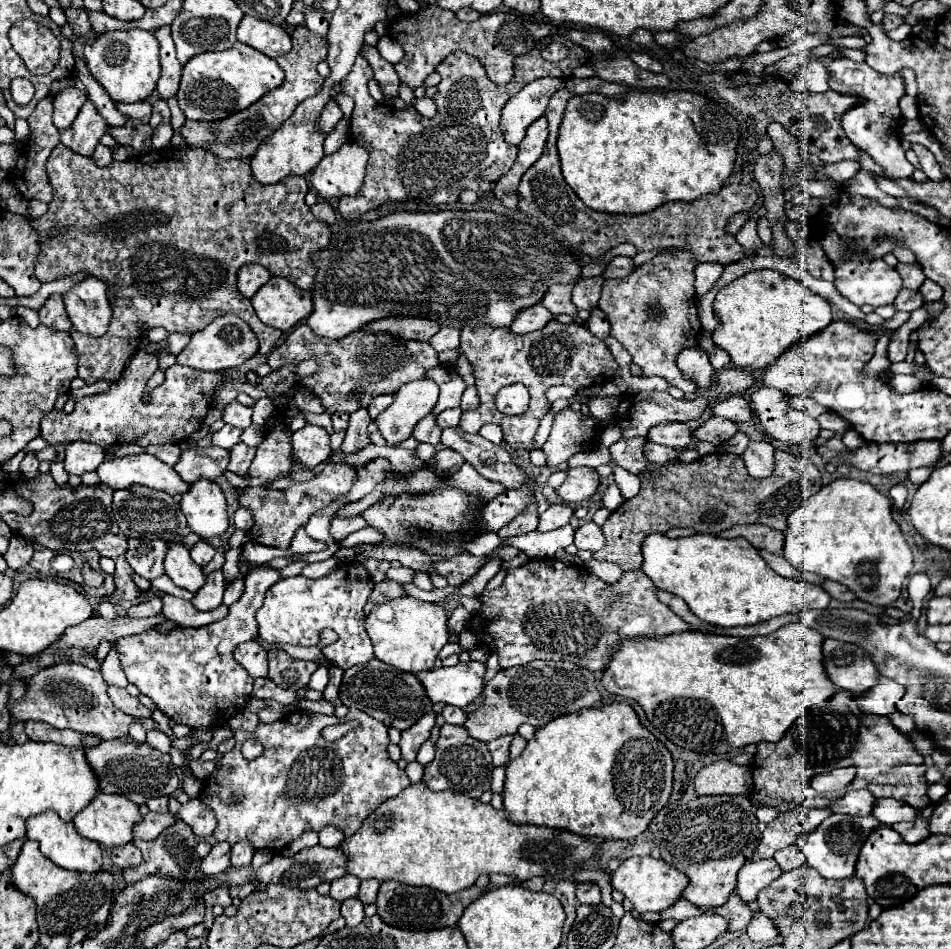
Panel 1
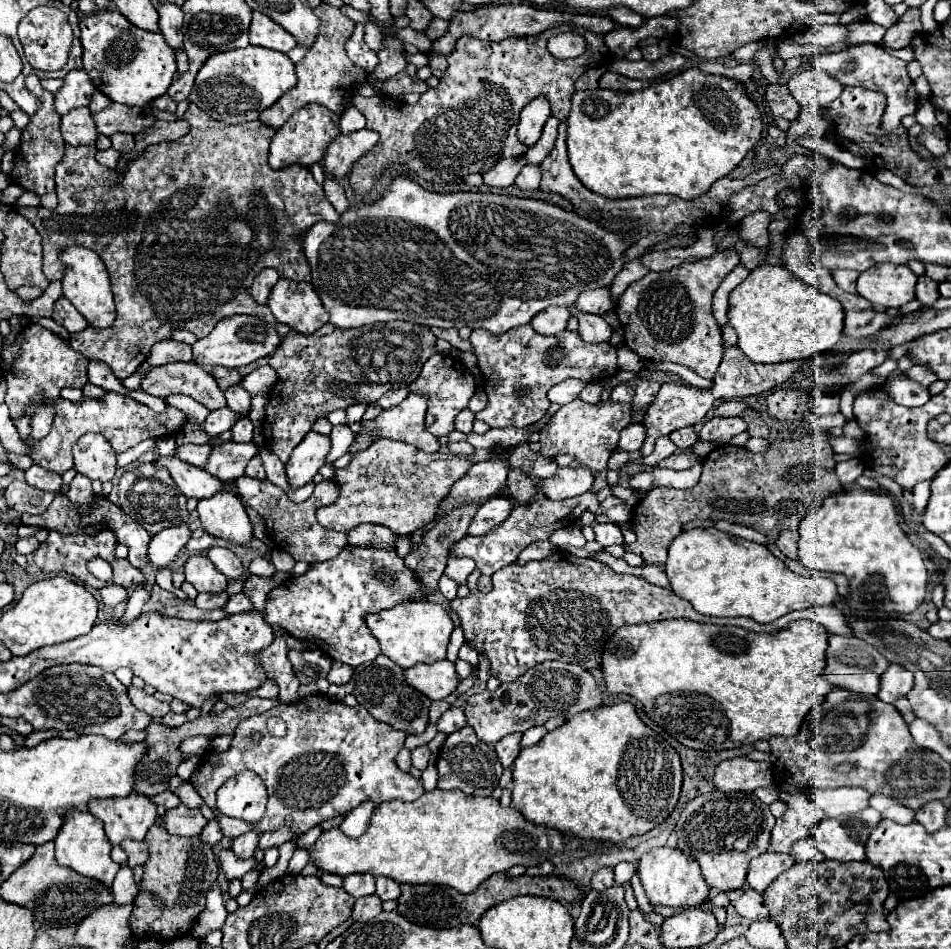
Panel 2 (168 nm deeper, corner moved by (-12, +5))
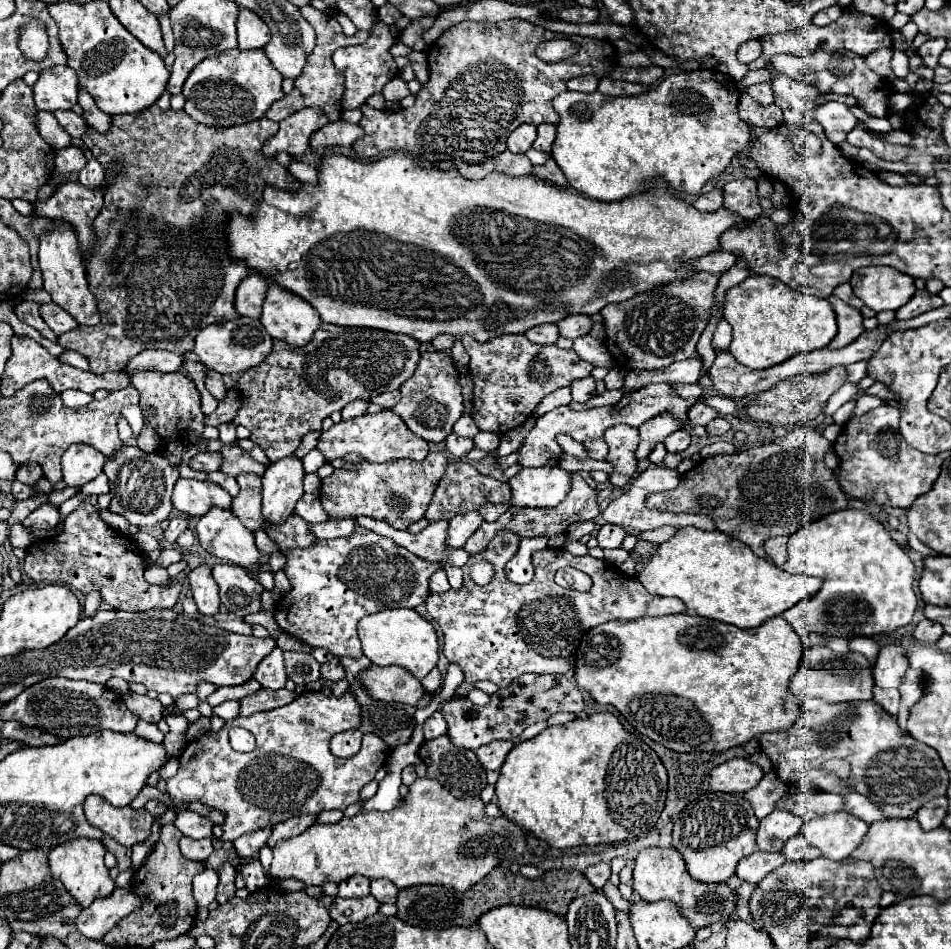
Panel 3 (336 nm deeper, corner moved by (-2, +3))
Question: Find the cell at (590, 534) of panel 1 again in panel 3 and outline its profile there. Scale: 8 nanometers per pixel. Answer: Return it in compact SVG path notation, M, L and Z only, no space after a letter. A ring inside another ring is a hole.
M606 523L606 525L602 525L598 531L596 531L596 539L598 539L598 545L602 547L602 549L616 549L616 547L620 547L620 543L622 543L622 539L626 537L626 533L624 533L624 529L622 527L618 527L618 525L612 525L612 523Z

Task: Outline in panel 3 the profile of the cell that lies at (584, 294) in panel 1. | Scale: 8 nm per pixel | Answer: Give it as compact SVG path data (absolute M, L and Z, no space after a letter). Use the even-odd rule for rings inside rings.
M574 313L574 315L568 315L568 317L560 319L556 325L558 325L558 329L560 329L560 335L562 335L562 337L576 339L576 337L586 335L586 333L592 329L592 319L590 319L588 315Z

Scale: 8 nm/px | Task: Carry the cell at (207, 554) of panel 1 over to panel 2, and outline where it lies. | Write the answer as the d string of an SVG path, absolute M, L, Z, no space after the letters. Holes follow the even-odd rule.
M212 547L212 549L208 549L208 557L214 563L214 567L222 575L228 577L228 581L244 581L244 577L246 577L244 565L242 565L242 561L230 549Z

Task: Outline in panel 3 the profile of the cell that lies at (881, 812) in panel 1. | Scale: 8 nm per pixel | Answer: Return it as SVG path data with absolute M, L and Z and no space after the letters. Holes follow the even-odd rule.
M846 793L846 813L854 813L856 817L862 817L866 823L876 823L876 821L884 821L886 815L874 807L872 801L868 801L868 797L862 797L860 793Z

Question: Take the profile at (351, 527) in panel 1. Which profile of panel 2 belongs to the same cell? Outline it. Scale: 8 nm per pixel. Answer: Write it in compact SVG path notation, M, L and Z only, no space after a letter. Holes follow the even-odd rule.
M378 439L372 447L368 447L366 451L360 451L354 455L352 463L344 469L336 469L334 471L334 483L340 487L340 495L336 499L336 503L324 505L316 511L318 515L318 523L334 529L334 531L350 531L352 527L360 525L360 523L378 523L378 525L386 525L388 529L396 531L398 535L408 535L414 533L416 529L426 527L438 511L438 505L442 503L442 499L448 495L450 487L468 473L470 469L470 461L466 457L458 457L452 453L424 453L416 447L408 449L406 443L400 441L388 441L388 439Z

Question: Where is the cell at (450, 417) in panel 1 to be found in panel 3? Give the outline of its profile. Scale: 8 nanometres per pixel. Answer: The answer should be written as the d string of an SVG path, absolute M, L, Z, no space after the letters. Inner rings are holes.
M450 433L450 435L446 437L446 449L448 449L454 457L464 457L472 447L474 447L472 439L460 437L460 435L456 435L456 433Z

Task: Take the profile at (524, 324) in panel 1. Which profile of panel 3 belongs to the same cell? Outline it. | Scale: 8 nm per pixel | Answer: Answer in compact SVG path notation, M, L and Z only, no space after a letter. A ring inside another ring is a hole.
M544 323L544 325L536 325L534 329L528 329L524 335L532 343L550 345L550 343L556 343L556 339L558 339L558 327L554 323Z

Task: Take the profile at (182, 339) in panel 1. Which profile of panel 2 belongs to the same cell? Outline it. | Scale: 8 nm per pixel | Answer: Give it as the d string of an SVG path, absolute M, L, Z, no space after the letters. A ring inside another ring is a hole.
M160 341L152 347L150 357L146 359L152 367L160 367L166 363L178 363L178 361L192 361L190 345L178 343L178 341Z

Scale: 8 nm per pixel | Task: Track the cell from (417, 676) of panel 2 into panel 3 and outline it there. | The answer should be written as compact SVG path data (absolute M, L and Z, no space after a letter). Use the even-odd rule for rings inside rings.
M372 665L366 673L360 673L360 681L368 693L380 701L398 701L418 705L424 697L424 687L410 671L402 667L376 667Z

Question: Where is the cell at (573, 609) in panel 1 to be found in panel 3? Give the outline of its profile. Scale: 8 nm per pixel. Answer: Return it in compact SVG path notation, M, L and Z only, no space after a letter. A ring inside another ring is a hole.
M502 531L494 539L498 541L490 541L486 553L472 555L462 567L462 589L450 589L442 595L430 593L426 599L428 613L444 633L444 655L450 663L462 667L468 683L488 679L498 687L506 687L522 673L568 673L574 669L580 639L592 627L612 619L630 621L686 613L682 601L650 595L638 579L624 579L604 559L594 559L590 555L576 557L564 549L542 549L534 553L534 579L528 585L512 583L506 577L504 567L516 555L520 539L510 531ZM476 561L488 561L494 567L494 577L484 587L476 587L470 579L470 567ZM562 567L574 567L588 573L594 587L588 593L578 593L556 585L554 575Z

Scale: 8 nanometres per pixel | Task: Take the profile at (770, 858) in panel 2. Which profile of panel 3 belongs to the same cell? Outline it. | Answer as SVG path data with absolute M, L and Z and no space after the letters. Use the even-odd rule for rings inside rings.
M754 851L752 855L744 857L738 863L736 875L746 881L746 883L760 883L772 869L780 867L784 863L782 853L764 853L764 851Z

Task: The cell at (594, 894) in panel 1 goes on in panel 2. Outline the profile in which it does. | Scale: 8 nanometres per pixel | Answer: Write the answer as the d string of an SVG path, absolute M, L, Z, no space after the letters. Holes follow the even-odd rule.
M602 867L602 869L598 869L594 873L594 877L592 877L590 883L592 883L592 889L604 891L604 889L608 889L608 887L614 885L614 871L610 867Z

